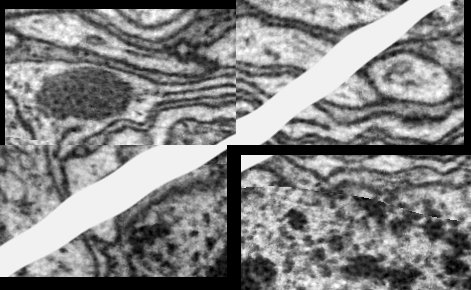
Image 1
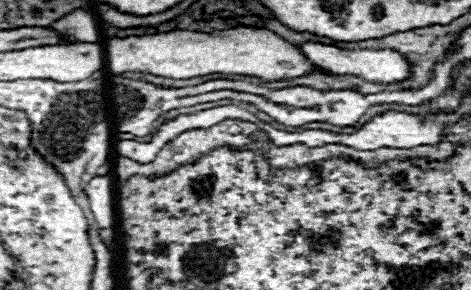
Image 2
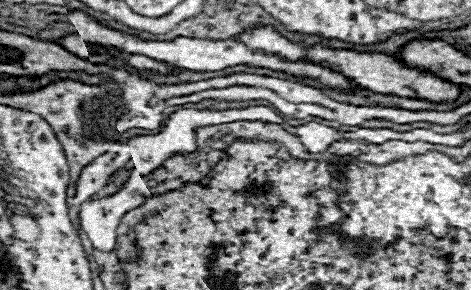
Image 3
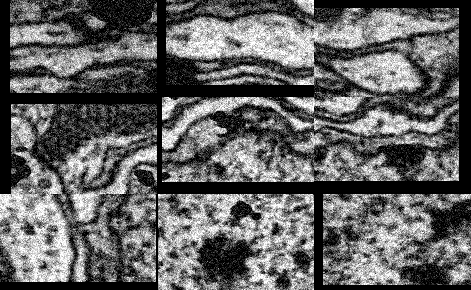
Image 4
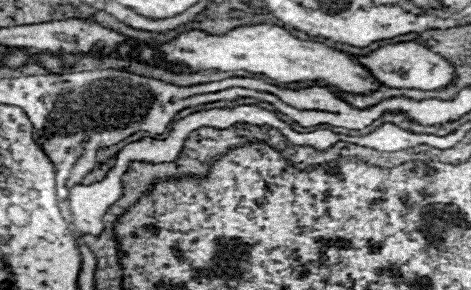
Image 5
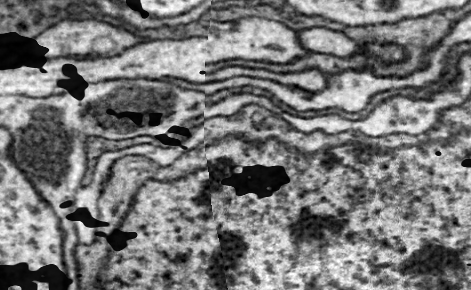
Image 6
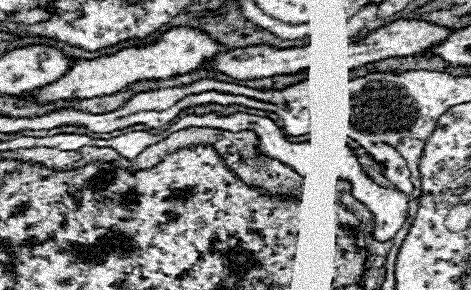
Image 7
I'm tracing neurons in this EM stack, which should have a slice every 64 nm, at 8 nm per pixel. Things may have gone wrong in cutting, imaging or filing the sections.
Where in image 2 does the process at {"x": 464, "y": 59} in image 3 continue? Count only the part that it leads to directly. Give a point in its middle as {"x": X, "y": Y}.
{"x": 377, "y": 67}

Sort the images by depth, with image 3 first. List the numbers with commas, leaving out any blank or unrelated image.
3, 7, 1, 5, 4, 2, 6

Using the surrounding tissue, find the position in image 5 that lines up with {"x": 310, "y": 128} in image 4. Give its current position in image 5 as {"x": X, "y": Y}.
{"x": 306, "y": 140}

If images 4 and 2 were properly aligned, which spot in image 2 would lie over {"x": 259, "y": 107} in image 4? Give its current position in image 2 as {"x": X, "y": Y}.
{"x": 237, "y": 123}

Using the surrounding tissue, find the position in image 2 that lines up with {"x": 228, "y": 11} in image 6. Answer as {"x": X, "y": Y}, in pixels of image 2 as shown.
{"x": 216, "y": 23}

